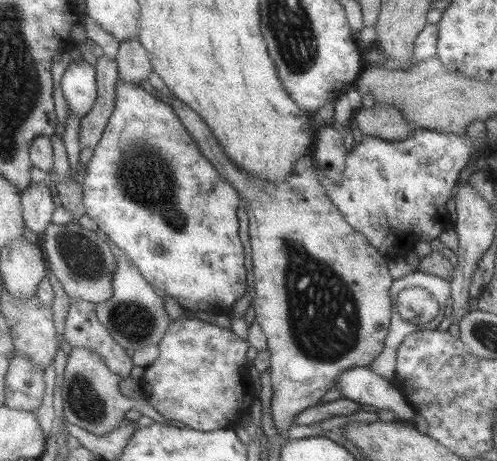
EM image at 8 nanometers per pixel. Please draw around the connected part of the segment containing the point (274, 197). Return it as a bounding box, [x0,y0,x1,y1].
[163,93,392,440]

